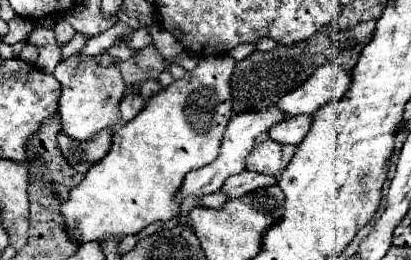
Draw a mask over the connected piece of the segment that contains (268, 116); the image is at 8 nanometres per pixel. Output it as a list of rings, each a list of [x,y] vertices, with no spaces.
[[[268,107],[268,109],[258,111],[258,113],[234,115],[234,117],[230,119],[226,131],[224,131],[218,157],[216,157],[210,165],[200,167],[200,169],[194,169],[194,171],[190,171],[190,173],[186,175],[186,179],[182,181],[184,185],[182,185],[182,189],[178,189],[178,195],[176,195],[178,203],[182,203],[182,201],[184,201],[186,197],[190,197],[190,195],[200,197],[200,195],[216,193],[218,187],[222,187],[222,183],[224,183],[224,179],[226,179],[228,175],[236,175],[236,173],[240,173],[240,171],[244,169],[244,161],[246,161],[248,153],[254,149],[254,139],[256,139],[256,135],[268,131],[274,123],[280,123],[282,119],[284,119],[284,115],[282,115],[276,107]]]

